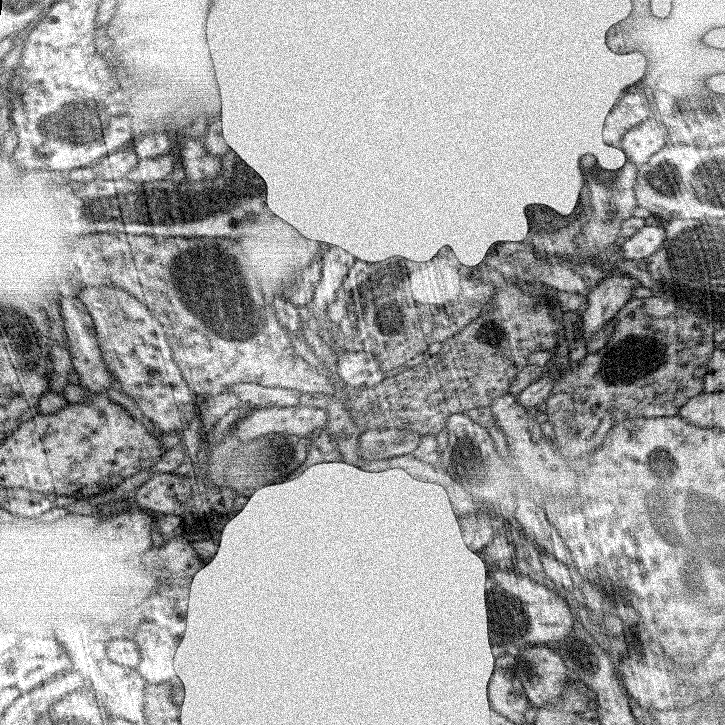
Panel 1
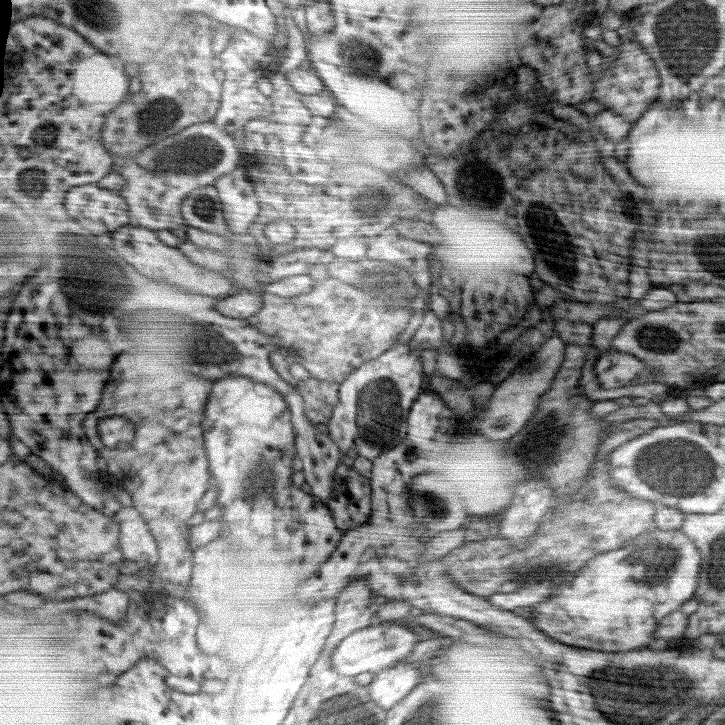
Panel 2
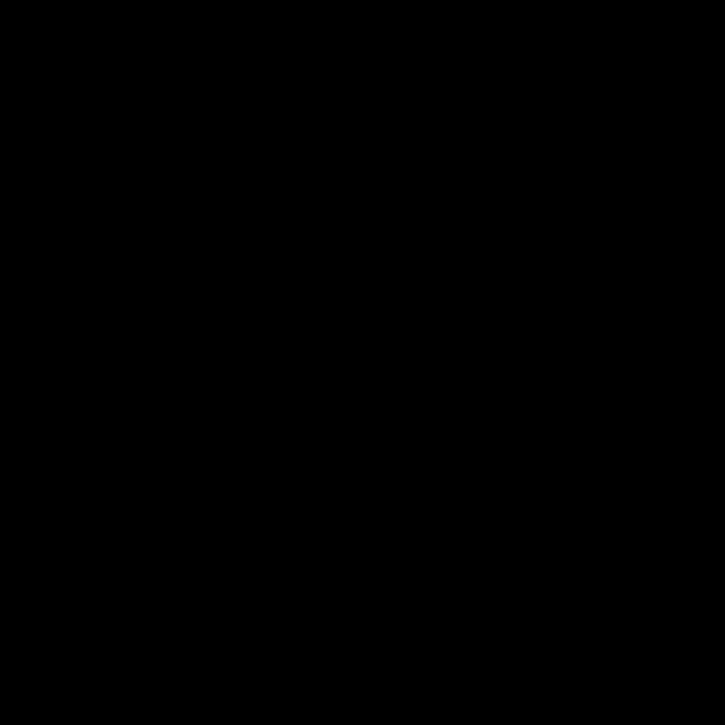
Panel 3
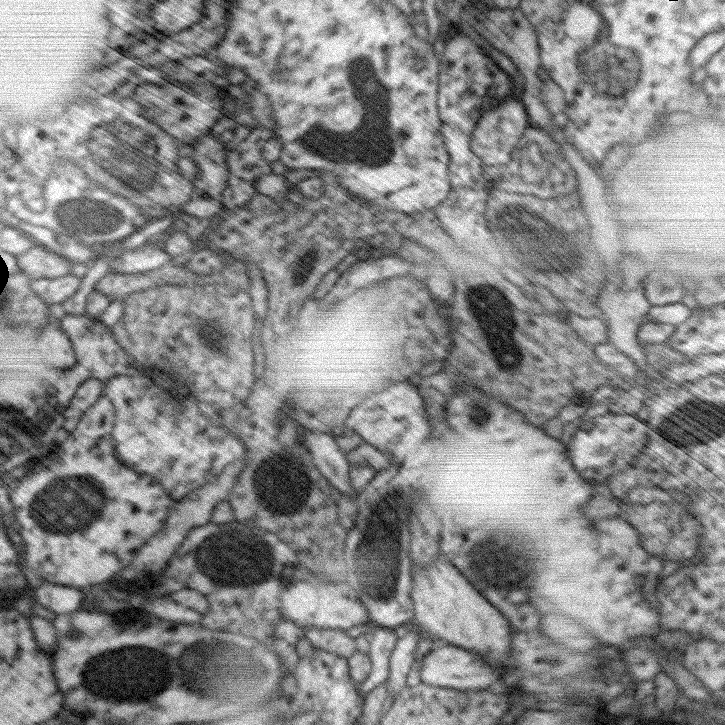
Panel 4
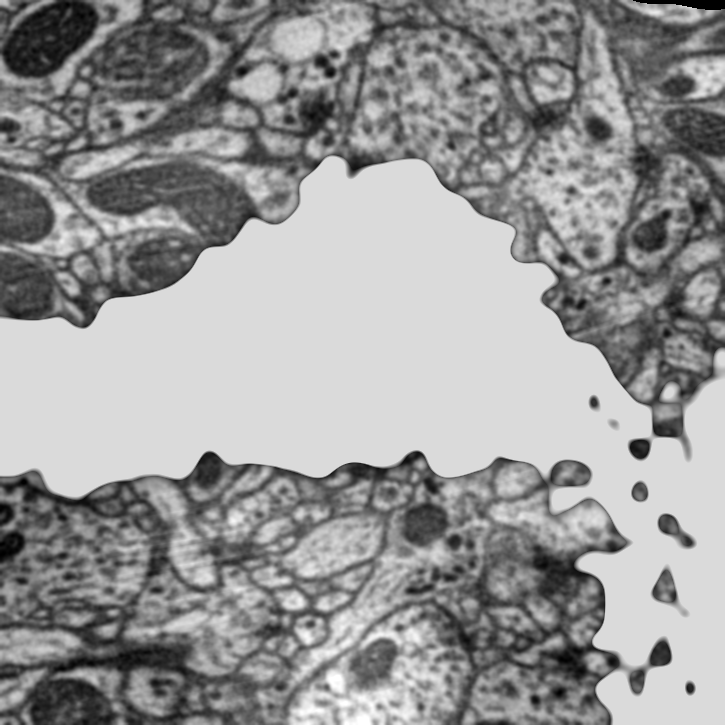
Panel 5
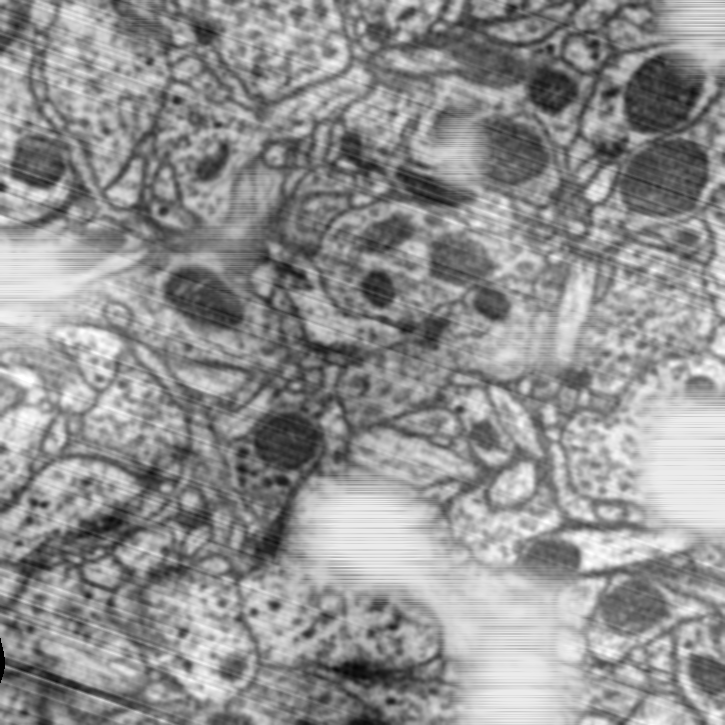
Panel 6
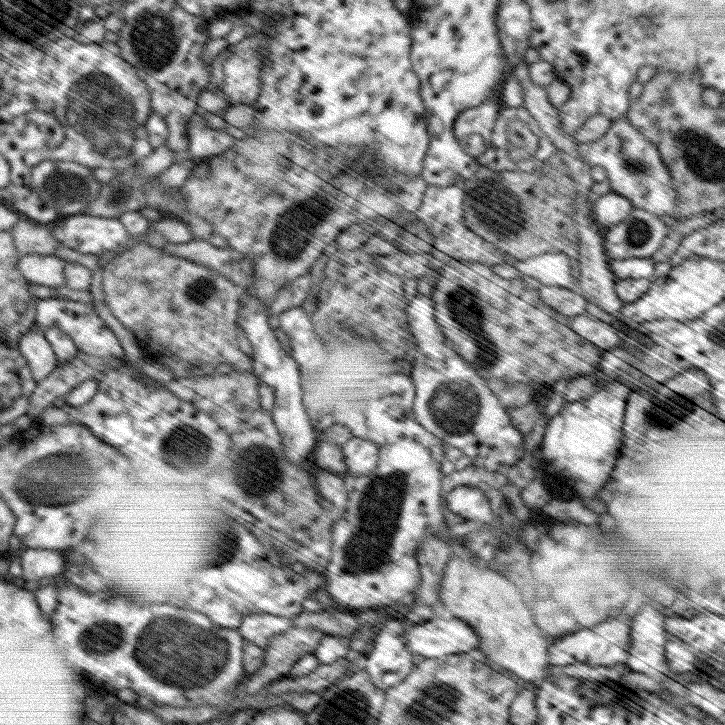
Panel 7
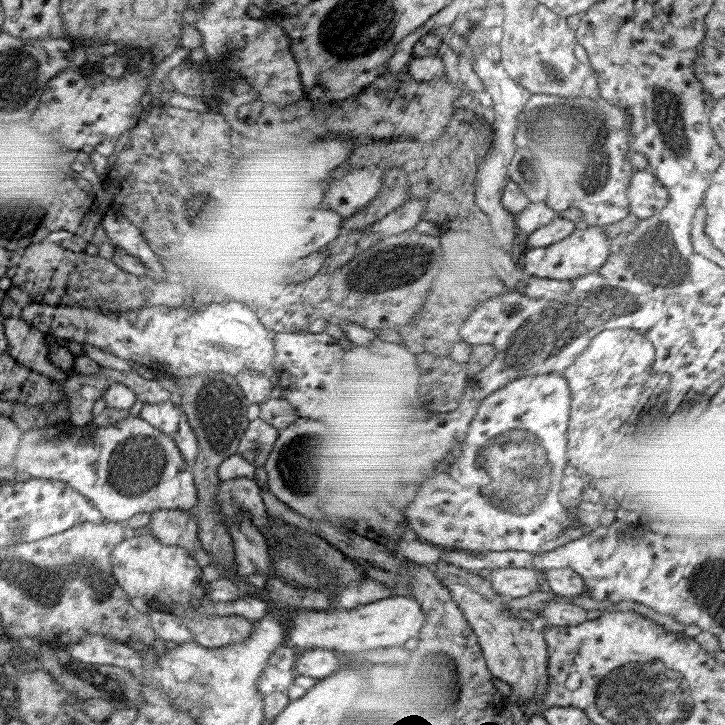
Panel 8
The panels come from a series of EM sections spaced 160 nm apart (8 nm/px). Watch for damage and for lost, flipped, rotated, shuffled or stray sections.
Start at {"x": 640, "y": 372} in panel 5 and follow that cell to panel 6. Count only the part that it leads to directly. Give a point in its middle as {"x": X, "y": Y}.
{"x": 96, "y": 350}

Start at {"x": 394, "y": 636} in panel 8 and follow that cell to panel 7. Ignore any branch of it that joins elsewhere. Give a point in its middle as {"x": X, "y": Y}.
{"x": 437, "y": 638}

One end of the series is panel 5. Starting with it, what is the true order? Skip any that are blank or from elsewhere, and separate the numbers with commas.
5, 6, 1, 4, 7, 2, 8

